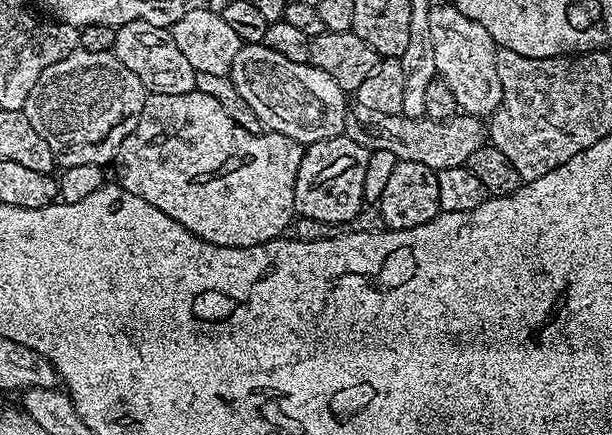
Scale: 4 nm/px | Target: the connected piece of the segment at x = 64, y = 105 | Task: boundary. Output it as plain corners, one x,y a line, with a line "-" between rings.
78,49
55,61
55,65
47,65
47,69
39,73
39,81
35,81
35,89
31,89
23,113
27,121
31,121
35,133
39,133
39,137
51,145
53,162
58,168
92,163
108,165
118,158
121,143
133,132
135,125
139,125
146,98
143,81
139,81
139,77
135,77
135,73
131,73
123,61
113,56
112,50
89,53

